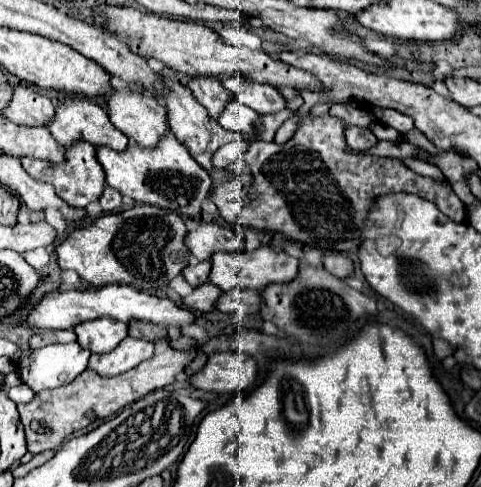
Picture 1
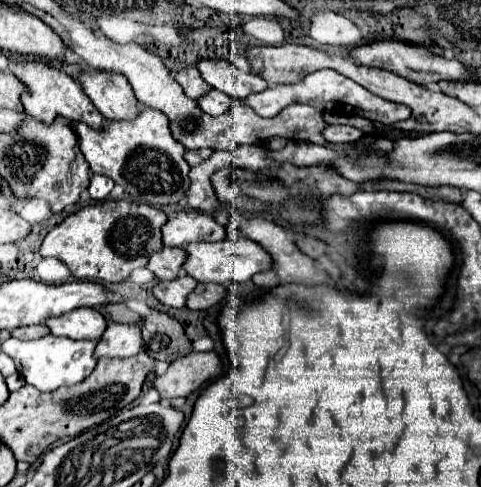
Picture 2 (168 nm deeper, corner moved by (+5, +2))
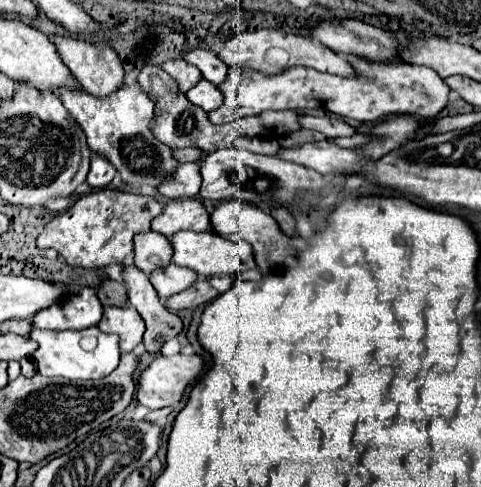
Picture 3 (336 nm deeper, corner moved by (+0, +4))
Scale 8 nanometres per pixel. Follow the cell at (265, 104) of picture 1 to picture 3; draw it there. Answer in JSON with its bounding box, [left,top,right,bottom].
[183,49,227,85]

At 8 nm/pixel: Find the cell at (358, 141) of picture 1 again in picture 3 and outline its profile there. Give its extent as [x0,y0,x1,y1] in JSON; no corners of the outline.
[299,115,355,137]

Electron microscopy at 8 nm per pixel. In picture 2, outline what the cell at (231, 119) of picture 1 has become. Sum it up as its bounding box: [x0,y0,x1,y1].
[198,89,234,117]

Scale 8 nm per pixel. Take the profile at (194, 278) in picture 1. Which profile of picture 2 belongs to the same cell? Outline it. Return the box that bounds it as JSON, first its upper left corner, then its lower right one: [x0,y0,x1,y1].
[148,247,188,281]

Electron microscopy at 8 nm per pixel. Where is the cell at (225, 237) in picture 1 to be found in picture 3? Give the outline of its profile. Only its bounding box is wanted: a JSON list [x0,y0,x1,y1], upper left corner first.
[151,199,209,237]

